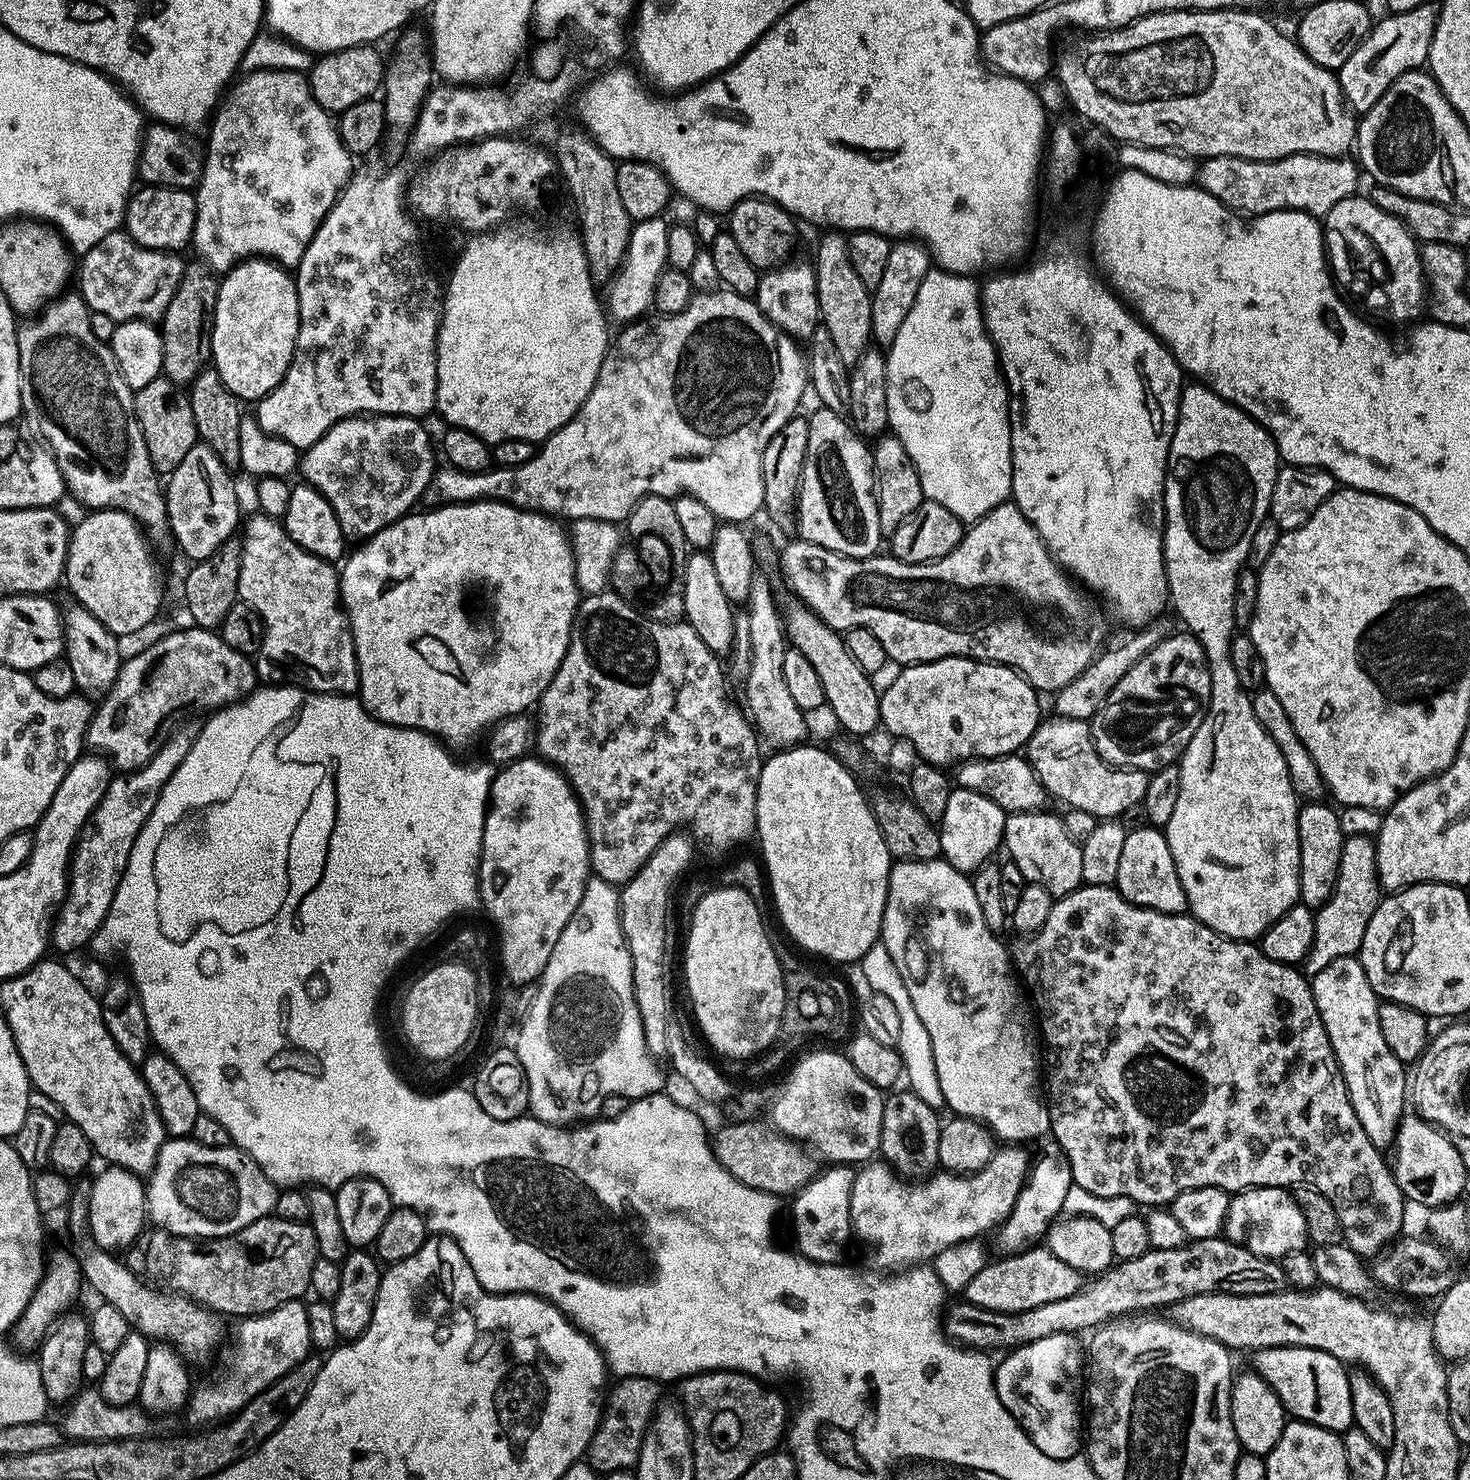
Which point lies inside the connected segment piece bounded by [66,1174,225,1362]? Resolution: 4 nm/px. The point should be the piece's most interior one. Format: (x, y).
(194, 1330)

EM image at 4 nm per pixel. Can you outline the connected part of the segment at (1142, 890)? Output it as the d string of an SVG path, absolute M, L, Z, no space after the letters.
M1136 826L1131 829L1122 842L1122 855L1118 862L1115 888L1130 902L1143 908L1158 910L1162 914L1184 914L1188 912L1186 890L1182 890L1182 878L1178 878L1178 870L1174 866L1174 854L1170 854L1170 846L1163 831L1156 826Z

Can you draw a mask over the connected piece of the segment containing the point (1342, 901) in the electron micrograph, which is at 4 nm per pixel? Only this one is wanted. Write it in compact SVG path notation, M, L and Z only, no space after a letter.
M1345 836L1334 894L1323 906L1315 909L1314 942L1308 951L1308 959L1302 964L1304 975L1309 978L1317 976L1326 970L1326 966L1330 966L1330 962L1356 956L1362 946L1362 938L1366 938L1366 926L1370 926L1370 918L1374 918L1374 910L1380 905L1381 899L1375 839L1370 836Z

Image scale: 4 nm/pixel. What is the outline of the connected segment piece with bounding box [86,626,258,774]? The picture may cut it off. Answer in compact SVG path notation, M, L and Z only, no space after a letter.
M195 626L187 627L181 632L172 632L169 636L154 641L137 656L132 656L129 660L127 657L121 663L114 686L99 701L98 707L92 713L86 737L87 747L103 756L113 769L121 773L127 774L137 768L145 768L154 758L154 754L158 754L171 740L183 712L211 714L227 708L229 704L235 704L237 700L243 700L258 687L256 665L249 657L234 650L234 646L230 646L215 631Z

